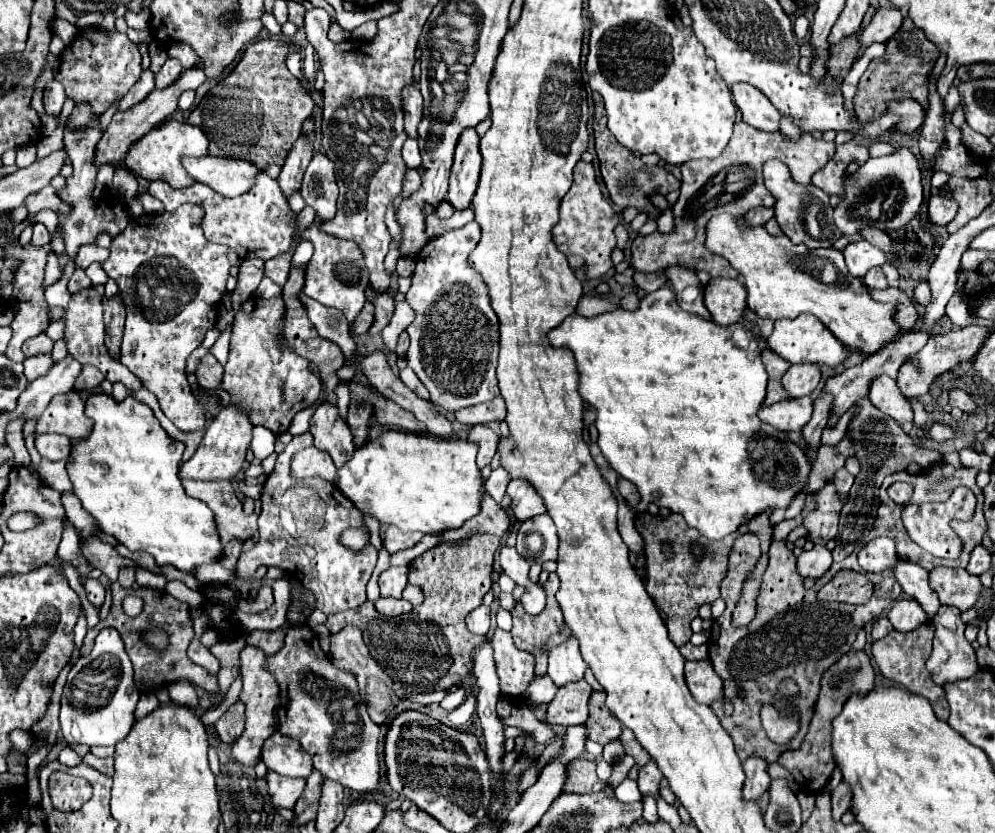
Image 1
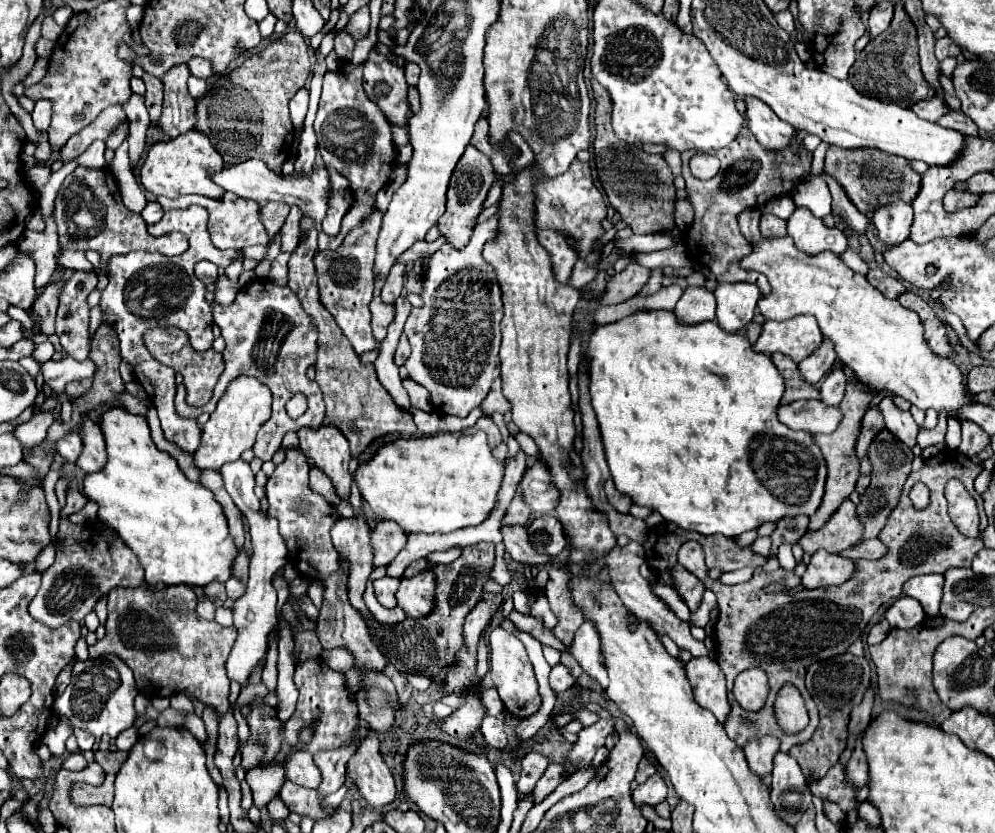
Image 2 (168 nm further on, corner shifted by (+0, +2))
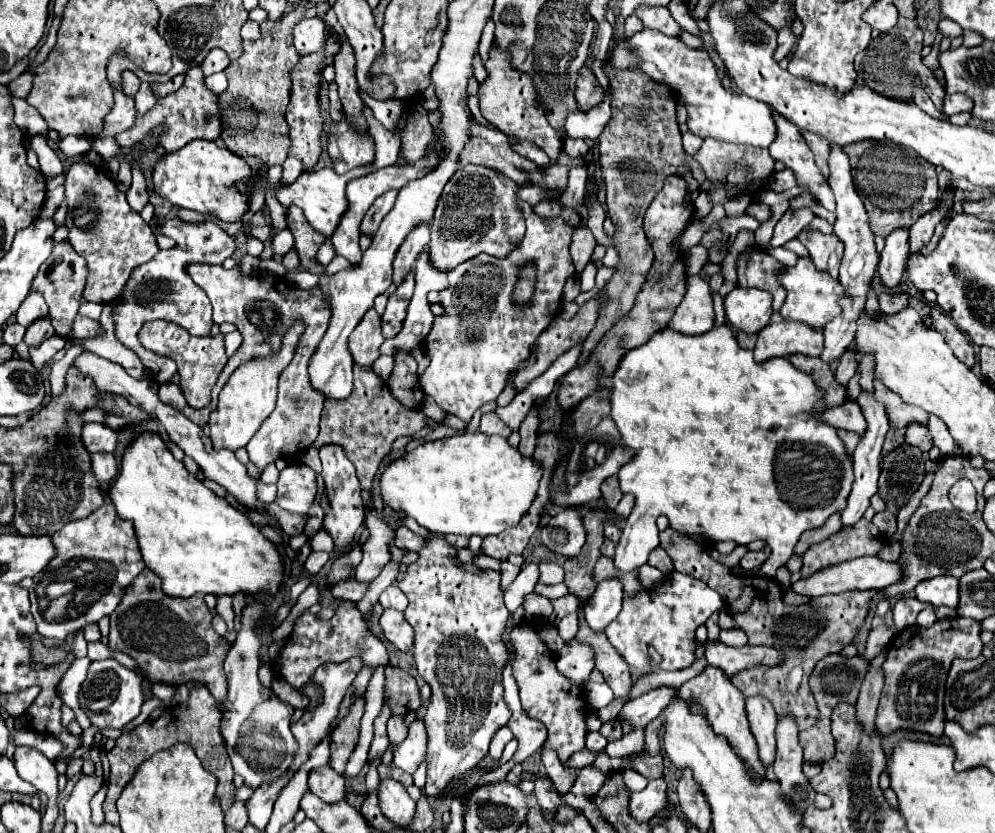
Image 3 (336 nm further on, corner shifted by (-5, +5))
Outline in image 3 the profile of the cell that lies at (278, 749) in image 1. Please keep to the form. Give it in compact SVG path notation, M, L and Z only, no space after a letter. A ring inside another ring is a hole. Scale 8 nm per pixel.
M328 764L320 766L308 774L308 788L320 800L332 804L344 798L344 776L336 774Z

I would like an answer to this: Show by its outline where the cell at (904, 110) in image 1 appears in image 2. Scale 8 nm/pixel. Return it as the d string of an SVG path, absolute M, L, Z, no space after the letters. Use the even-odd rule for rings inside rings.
M933 97L929 101L921 101L921 103L915 103L913 105L913 111L921 117L921 119L927 119L927 121L939 121L939 117L943 117L945 113L949 113L945 101L941 97Z

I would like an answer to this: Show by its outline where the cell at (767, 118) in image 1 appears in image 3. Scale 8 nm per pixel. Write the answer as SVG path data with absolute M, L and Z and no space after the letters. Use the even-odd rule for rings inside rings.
M772 110L774 122L776 122L776 138L768 146L770 156L774 160L784 162L790 170L794 170L800 186L810 186L810 194L820 200L820 204L834 212L834 194L830 192L828 182L822 178L820 170L814 164L814 154L810 152L808 144L802 138L802 132L796 124L790 124L784 116L778 116Z

